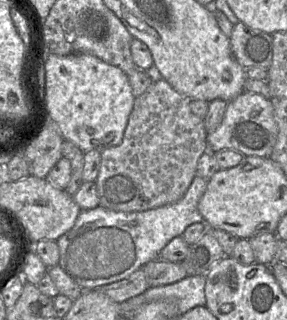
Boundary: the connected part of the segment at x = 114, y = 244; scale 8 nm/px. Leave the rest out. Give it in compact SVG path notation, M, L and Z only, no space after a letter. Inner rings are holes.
M196 175L187 192L178 202L145 211L114 211L100 205L93 209L81 210L74 226L56 240L60 251L58 265L83 290L101 288L128 278L143 265L159 259L161 250L173 238L182 236L189 225L203 222L203 217L198 211L198 203L207 188L207 181Z

